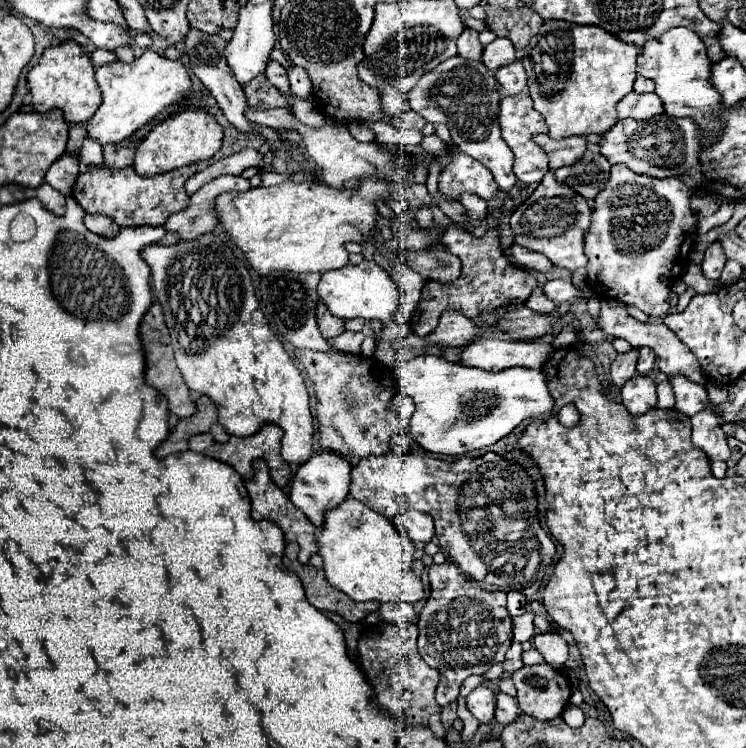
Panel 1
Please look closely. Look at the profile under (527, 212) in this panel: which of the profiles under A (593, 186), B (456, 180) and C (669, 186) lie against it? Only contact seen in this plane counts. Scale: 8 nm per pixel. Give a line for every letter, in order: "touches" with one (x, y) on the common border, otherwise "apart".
A: touches (576, 191)
B: apart
C: touches (583, 239)

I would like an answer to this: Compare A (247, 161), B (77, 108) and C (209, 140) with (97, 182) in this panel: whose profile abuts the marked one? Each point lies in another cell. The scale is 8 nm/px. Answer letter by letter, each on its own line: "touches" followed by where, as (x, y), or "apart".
A: touches (185, 184)
B: apart
C: touches (160, 173)

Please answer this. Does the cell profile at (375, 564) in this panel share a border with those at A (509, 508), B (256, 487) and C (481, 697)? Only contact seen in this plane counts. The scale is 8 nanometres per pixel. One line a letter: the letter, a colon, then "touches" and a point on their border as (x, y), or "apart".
A: touches (370, 507)
B: touches (316, 540)
C: apart

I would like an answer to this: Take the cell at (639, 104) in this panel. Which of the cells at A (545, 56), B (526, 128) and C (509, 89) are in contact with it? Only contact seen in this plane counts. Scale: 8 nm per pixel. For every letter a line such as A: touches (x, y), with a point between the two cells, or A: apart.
A: touches (617, 102)
B: apart
C: apart

